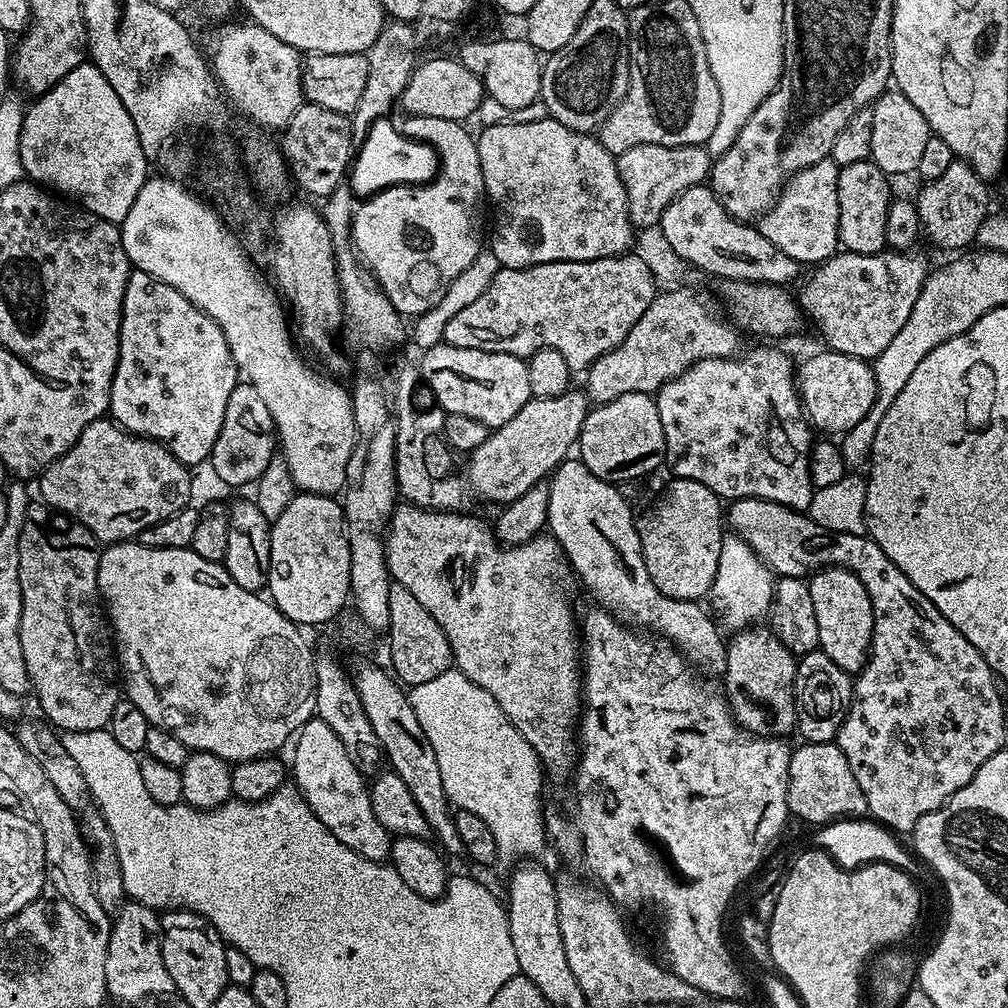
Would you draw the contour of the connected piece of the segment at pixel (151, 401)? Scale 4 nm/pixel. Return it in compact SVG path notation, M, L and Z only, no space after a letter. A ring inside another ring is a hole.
M129 271L126 294L122 298L118 366L114 370L114 382L110 386L108 412L111 419L120 427L131 432L133 436L147 436L149 440L157 440L160 444L166 445L174 454L174 458L178 458L178 462L195 466L195 464L202 463L203 460L205 463L211 457L214 442L218 442L218 434L222 430L222 418L226 418L226 402L230 402L230 390L234 390L237 383L236 363L230 354L230 346L226 346L226 334L220 329L218 322L214 322L214 318L210 318L202 310L198 310L198 306L194 306L194 302L190 302L190 298L182 298L182 294L178 294L178 290L174 290L174 286L170 286L145 272Z

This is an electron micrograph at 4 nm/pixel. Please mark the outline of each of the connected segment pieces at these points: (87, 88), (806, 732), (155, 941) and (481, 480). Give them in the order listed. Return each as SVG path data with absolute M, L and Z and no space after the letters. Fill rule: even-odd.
M85 62L70 70L70 74L66 74L66 78L49 92L31 102L33 104L29 103L24 113L20 135L24 176L75 202L84 211L98 214L98 218L106 218L117 226L123 224L126 214L130 214L130 206L134 206L134 198L138 198L138 190L142 190L144 181L149 179L150 160L144 155L142 142L138 142L138 130L134 130L134 122L130 122L126 106L122 106L118 94L114 94L114 86L106 82L95 64Z
M819 650L808 652L803 657L799 657L796 665L796 723L799 735L804 735L803 739L809 744L830 744L835 741L840 724L846 718L846 714L852 705L852 685L853 677L847 672L843 672L826 654Z
M125 903L118 915L112 920L112 929L108 939L108 957L106 958L106 990L111 999L120 1004L136 1004L147 996L160 996L163 992L173 991L172 979L166 971L166 962L162 962L160 949L160 916L157 909L148 908L145 904Z
M569 390L558 398L528 400L510 422L491 431L486 442L467 457L466 479L471 491L499 506L522 498L530 486L547 481L557 466L569 459L568 451L577 447L589 411L590 401L580 390Z

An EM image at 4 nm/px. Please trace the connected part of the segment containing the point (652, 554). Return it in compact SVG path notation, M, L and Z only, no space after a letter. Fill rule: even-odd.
M675 477L658 497L648 512L637 521L640 545L642 546L643 561L646 562L647 574L654 586L662 594L675 600L703 599L712 589L715 574L718 570L718 561L721 558L722 542L726 532L724 506L721 497L718 497L708 486L693 479Z

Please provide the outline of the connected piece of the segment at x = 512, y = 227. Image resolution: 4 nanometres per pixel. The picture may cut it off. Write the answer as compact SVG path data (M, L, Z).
M551 118L543 119L524 120L521 124L490 124L481 136L475 137L486 200L496 211L496 229L490 232L490 250L505 268L625 255L634 244L634 225L616 157L601 146L595 135L576 132Z

